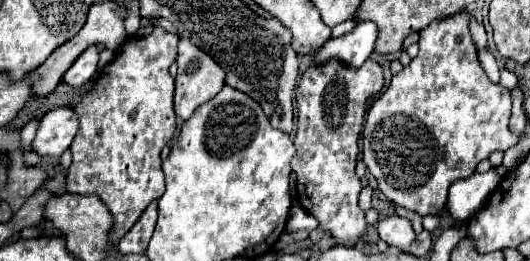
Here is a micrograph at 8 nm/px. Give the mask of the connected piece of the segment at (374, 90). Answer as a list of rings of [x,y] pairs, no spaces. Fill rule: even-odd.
[[[337,59],[321,67],[309,67],[297,87],[297,155],[291,161],[297,175],[297,199],[299,205],[319,221],[319,229],[329,231],[337,243],[355,243],[367,235],[365,211],[357,205],[363,189],[355,175],[357,141],[363,129],[365,109],[381,89],[383,71],[373,59],[367,59],[359,69]]]

